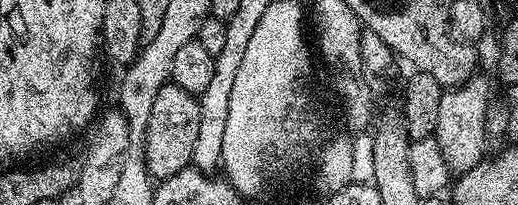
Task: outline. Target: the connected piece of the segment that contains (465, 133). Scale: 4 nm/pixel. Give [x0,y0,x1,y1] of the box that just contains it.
[433,73,492,176]

